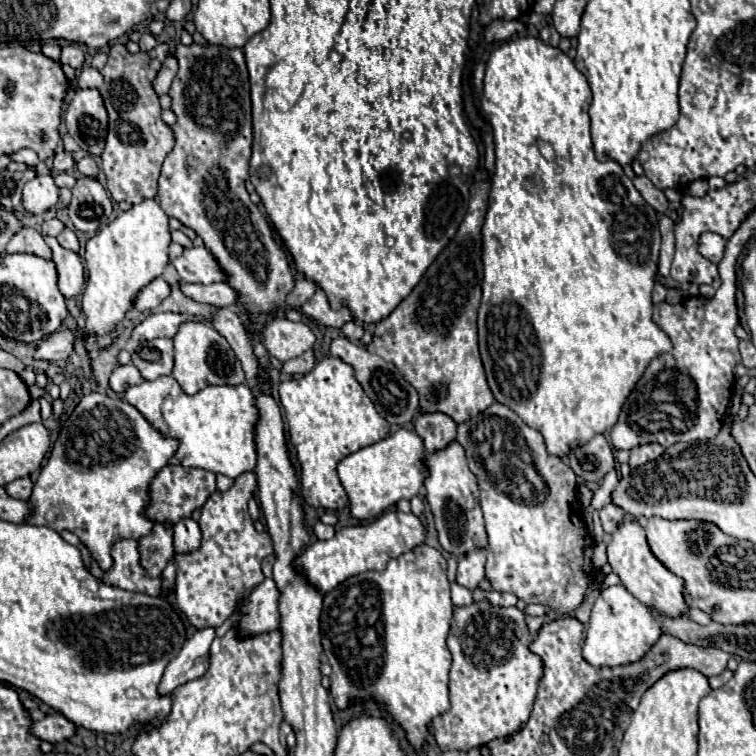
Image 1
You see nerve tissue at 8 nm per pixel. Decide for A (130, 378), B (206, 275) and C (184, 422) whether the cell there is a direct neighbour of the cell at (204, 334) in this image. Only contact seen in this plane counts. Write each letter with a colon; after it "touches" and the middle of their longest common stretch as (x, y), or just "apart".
A: apart
B: apart
C: touches (204, 386)

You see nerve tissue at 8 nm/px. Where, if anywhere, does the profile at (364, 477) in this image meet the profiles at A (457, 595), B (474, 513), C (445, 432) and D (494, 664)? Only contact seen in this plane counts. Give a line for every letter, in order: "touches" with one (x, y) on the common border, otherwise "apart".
A: apart
B: touches (427, 468)
C: touches (421, 438)
D: apart

